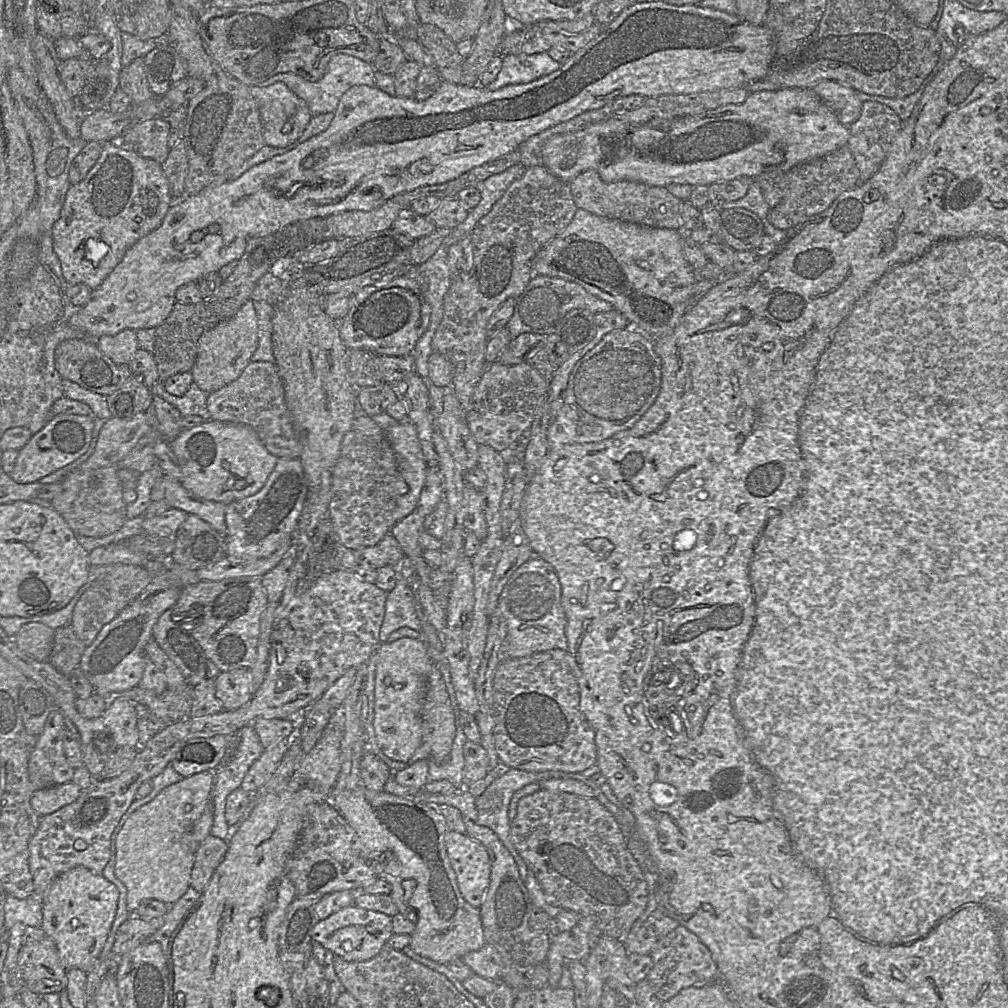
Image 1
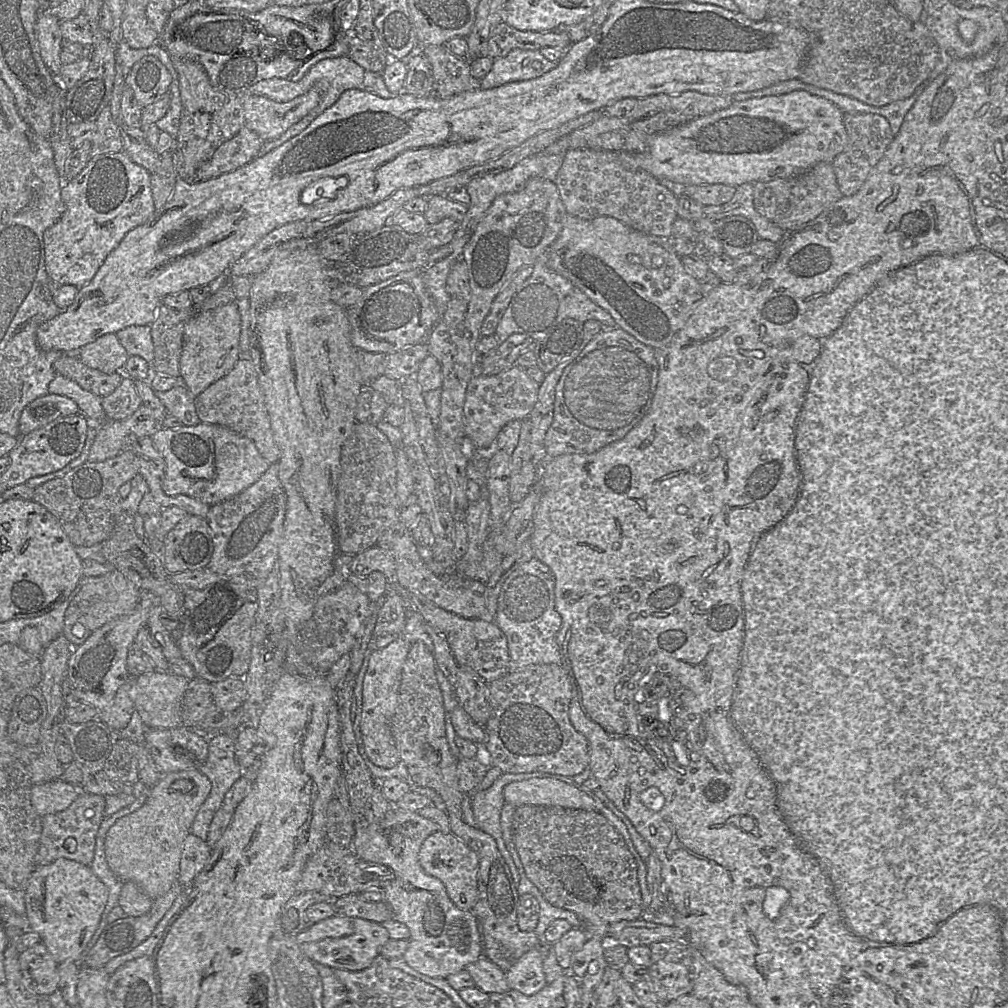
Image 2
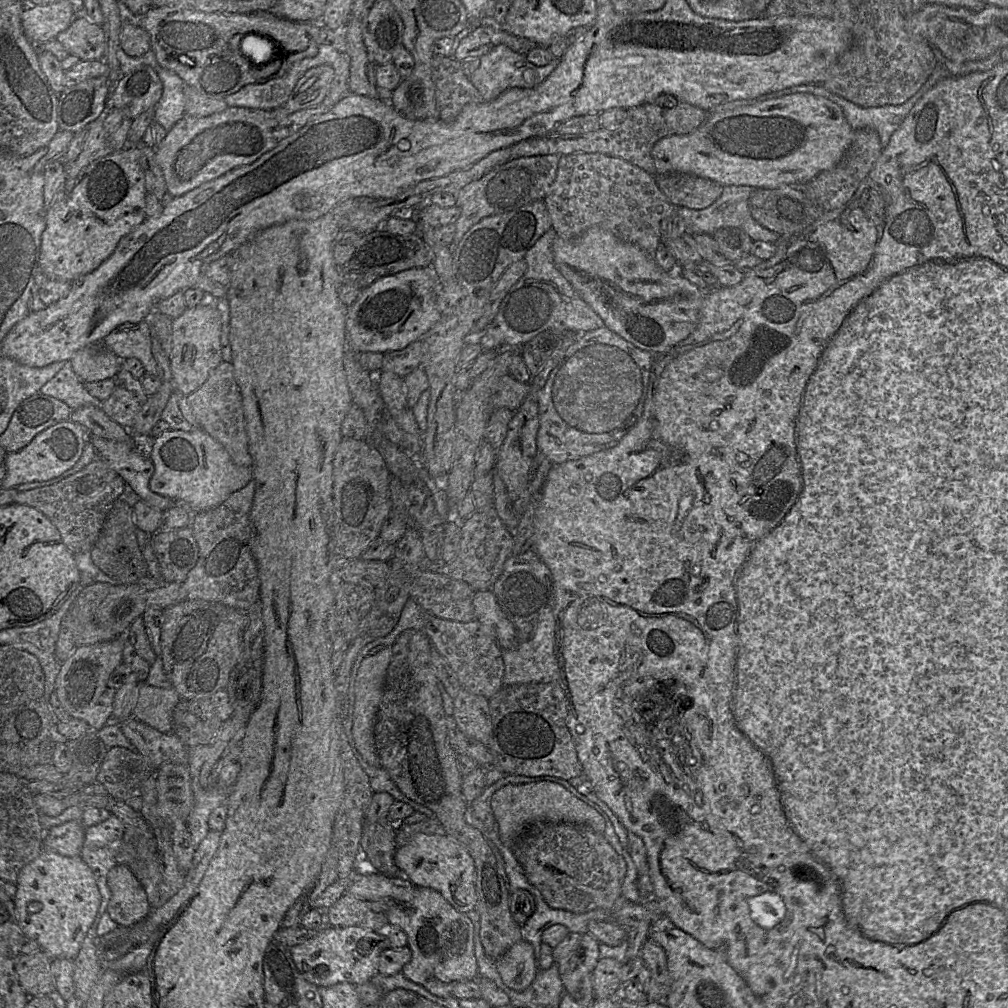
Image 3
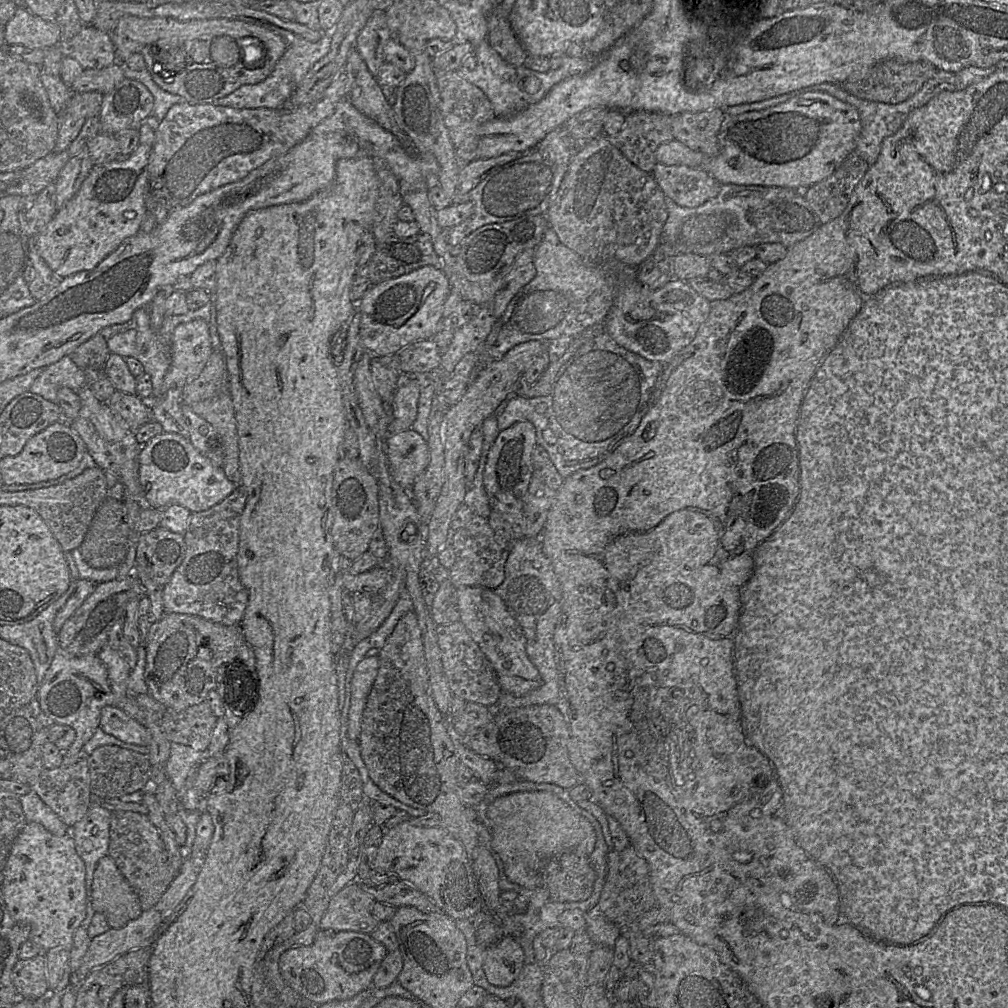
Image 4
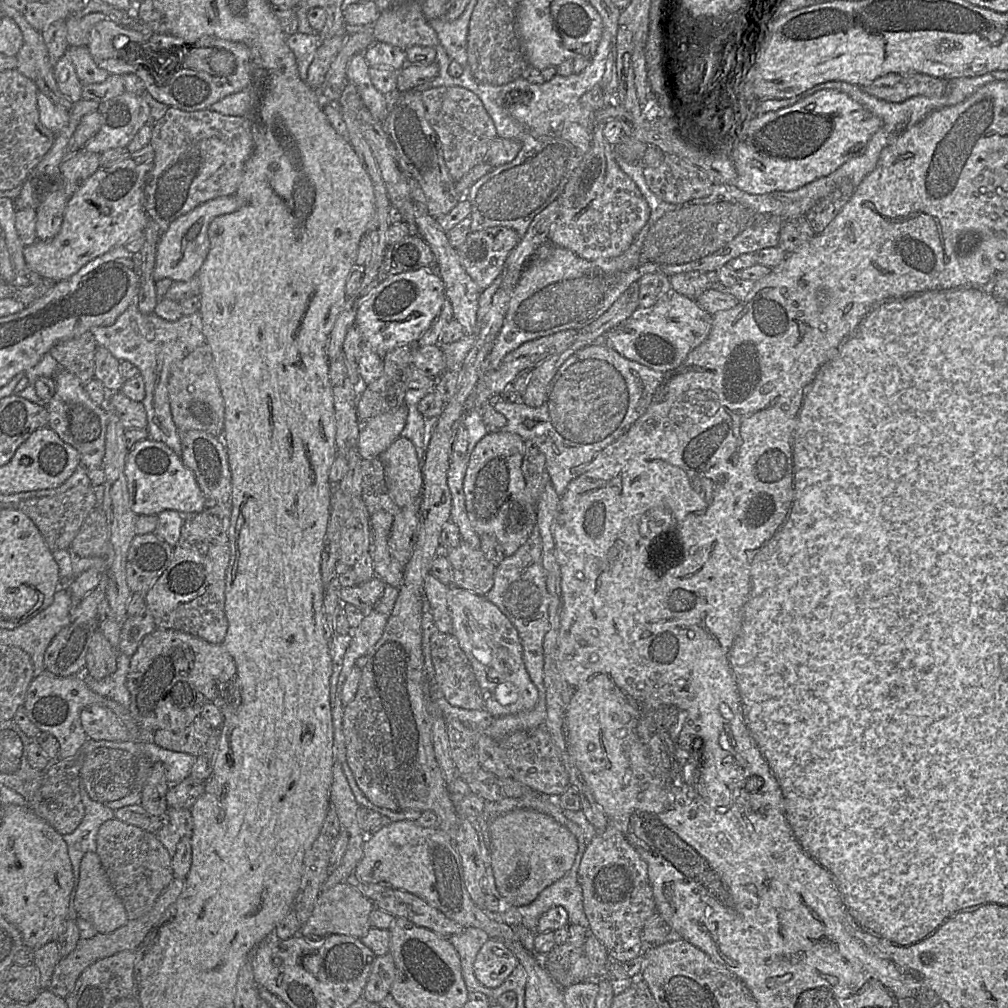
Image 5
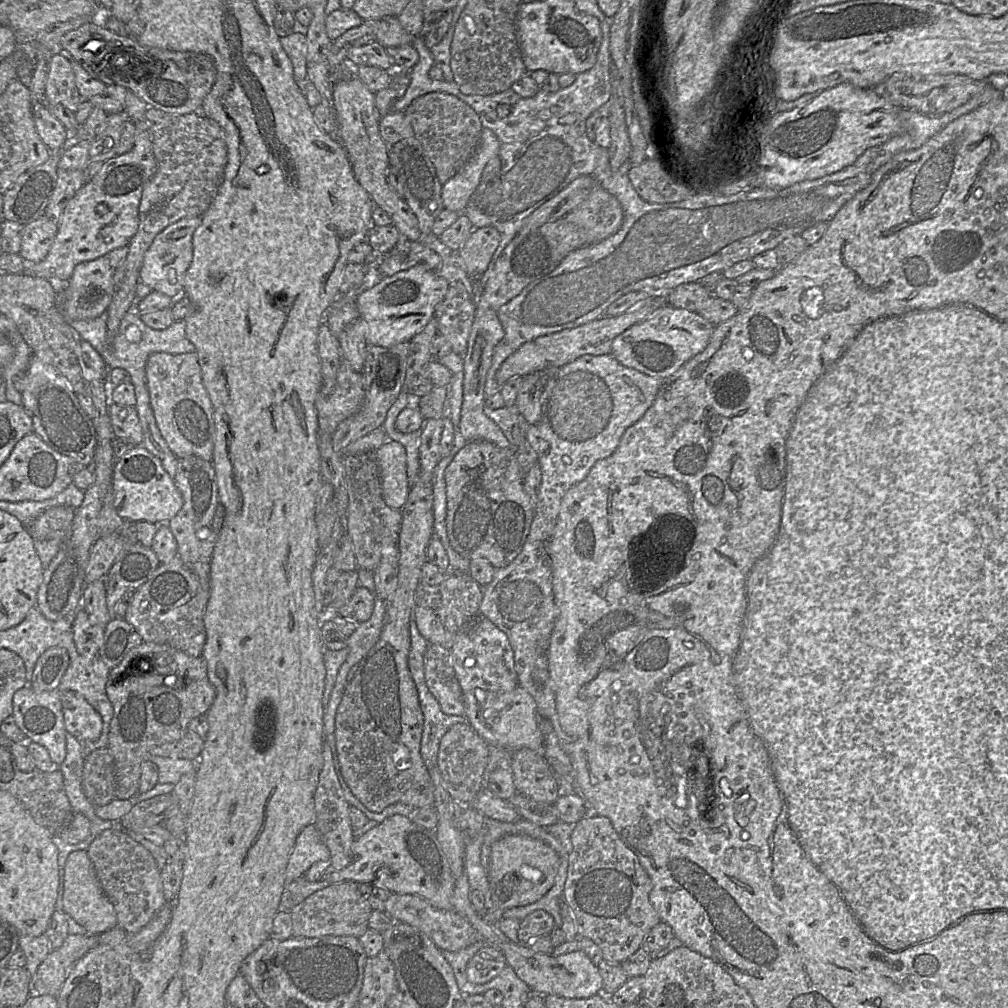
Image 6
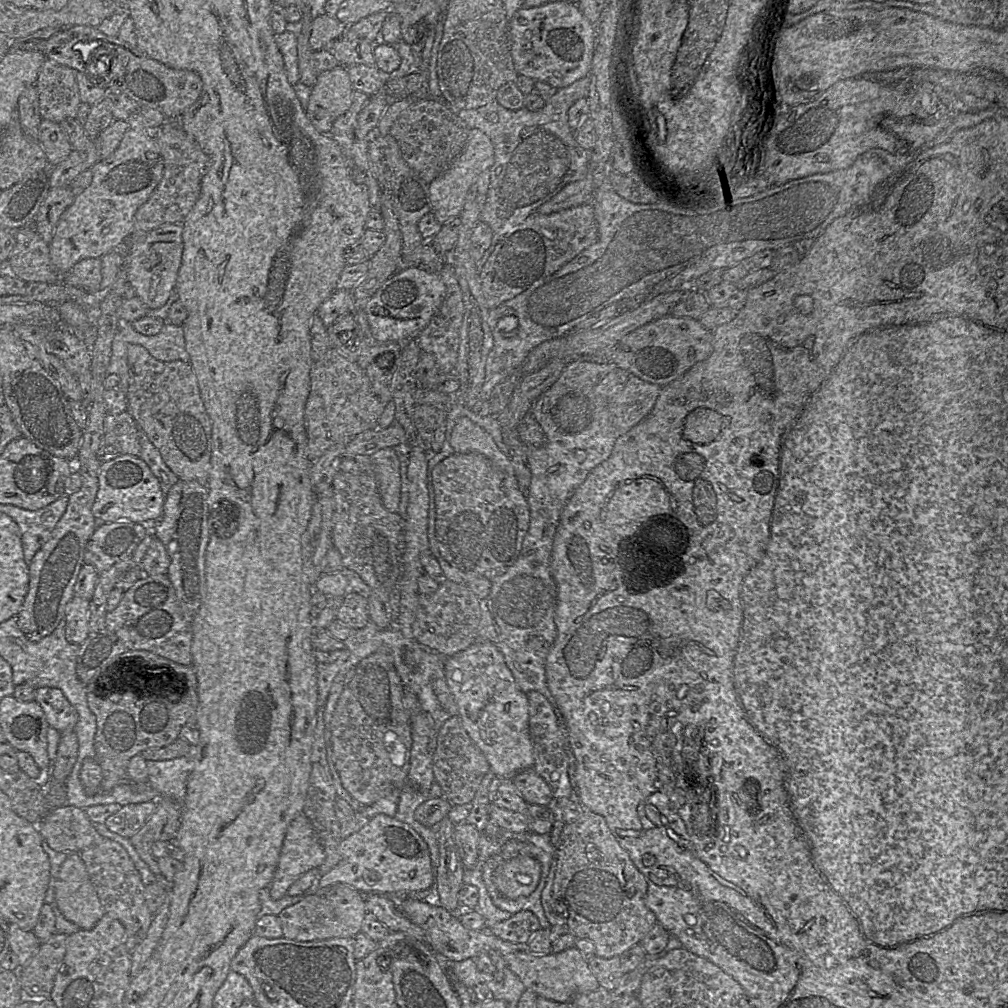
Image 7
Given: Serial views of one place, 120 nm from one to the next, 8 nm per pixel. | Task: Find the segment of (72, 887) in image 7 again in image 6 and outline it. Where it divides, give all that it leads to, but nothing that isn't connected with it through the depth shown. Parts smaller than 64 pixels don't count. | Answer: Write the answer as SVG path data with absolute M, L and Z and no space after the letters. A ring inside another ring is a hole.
M87 850L71 852L63 869L63 912L86 929L88 934L100 935L118 925L115 908L105 894L88 856Z

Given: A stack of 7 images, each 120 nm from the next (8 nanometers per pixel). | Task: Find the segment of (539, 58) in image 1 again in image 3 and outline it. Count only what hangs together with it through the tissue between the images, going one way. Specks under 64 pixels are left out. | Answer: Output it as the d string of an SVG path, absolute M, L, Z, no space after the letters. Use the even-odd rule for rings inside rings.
M500 44L492 48L488 53L480 57L481 63L477 70L470 76L470 81L477 88L484 101L492 101L496 99L502 92L509 88L532 88L542 83L558 66L560 59L553 59L545 66L537 66L530 63L526 58L526 54L520 54L504 44ZM527 69L531 69L537 73L534 82L526 82L523 74Z

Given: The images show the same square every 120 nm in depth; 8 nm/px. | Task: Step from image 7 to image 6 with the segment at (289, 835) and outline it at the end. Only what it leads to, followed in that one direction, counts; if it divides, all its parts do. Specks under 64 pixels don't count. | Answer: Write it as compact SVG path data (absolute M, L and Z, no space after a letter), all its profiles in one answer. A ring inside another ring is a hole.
M309 824L299 833L286 867L286 882L303 876L315 863L330 859L330 851L321 833L314 824Z

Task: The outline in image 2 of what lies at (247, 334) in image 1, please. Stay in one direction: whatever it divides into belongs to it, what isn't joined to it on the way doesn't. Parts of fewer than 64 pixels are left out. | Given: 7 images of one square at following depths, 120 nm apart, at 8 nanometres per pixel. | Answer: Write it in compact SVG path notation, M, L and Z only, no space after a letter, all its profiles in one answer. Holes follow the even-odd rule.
M236 304L196 312L186 323L180 357L180 375L194 396L226 376L239 360L241 317Z

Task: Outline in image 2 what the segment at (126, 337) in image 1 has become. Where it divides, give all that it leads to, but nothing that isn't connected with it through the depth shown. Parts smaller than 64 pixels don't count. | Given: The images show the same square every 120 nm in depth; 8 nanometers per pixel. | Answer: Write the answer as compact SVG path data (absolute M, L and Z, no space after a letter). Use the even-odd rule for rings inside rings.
M116 333L105 334L80 349L79 359L86 366L105 374L123 372L129 354L119 342Z

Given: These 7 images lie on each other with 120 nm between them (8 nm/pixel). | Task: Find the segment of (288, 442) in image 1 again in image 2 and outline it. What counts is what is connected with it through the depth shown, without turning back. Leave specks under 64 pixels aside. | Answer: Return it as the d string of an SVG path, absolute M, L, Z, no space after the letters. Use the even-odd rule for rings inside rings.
M239 359L233 369L195 397L196 413L202 423L220 425L254 442L260 455L270 464L278 463L281 451L274 439L257 372L251 361Z

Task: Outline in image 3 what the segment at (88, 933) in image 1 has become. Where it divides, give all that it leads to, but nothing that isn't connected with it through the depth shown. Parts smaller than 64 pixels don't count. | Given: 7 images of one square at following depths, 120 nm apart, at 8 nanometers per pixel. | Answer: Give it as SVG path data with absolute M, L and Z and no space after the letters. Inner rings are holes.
M42 850L40 855L24 866L16 882L16 894L13 898L18 923L25 937L38 942L41 949L52 959L66 958L74 960L97 915L101 894L94 875L81 856L68 857L56 852Z

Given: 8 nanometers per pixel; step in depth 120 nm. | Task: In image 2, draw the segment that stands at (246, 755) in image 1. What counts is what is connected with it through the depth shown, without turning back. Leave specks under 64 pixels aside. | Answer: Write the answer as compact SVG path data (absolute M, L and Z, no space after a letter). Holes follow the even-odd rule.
M212 734L208 739L208 757L199 770L211 782L211 791L200 807L190 832L207 839L210 824L222 807L225 794L243 776L235 758L235 737L232 734Z

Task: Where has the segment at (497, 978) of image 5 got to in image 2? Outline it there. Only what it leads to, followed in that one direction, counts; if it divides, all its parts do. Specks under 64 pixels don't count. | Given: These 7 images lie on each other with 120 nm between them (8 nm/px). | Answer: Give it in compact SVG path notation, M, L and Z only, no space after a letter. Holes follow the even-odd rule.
M533 948L505 972L510 989L515 989L524 995L534 995L546 985L541 952Z

